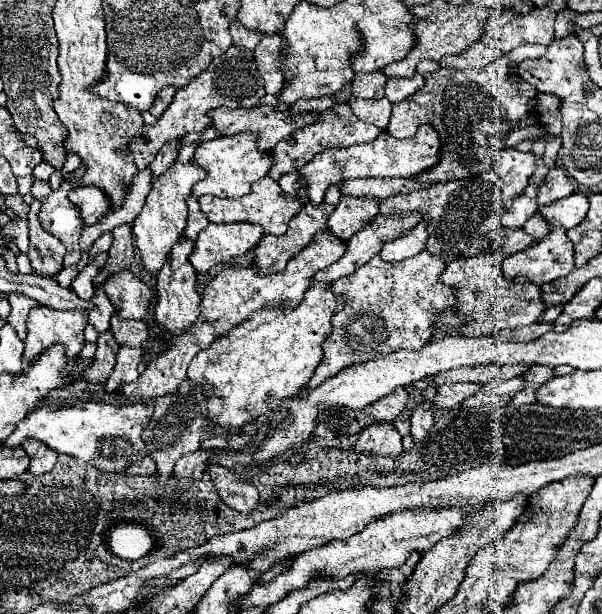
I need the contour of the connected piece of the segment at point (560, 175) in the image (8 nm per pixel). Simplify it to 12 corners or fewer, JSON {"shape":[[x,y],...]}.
{"shape":[[552,167],[538,187],[538,203],[548,205],[574,193],[572,179]]}

